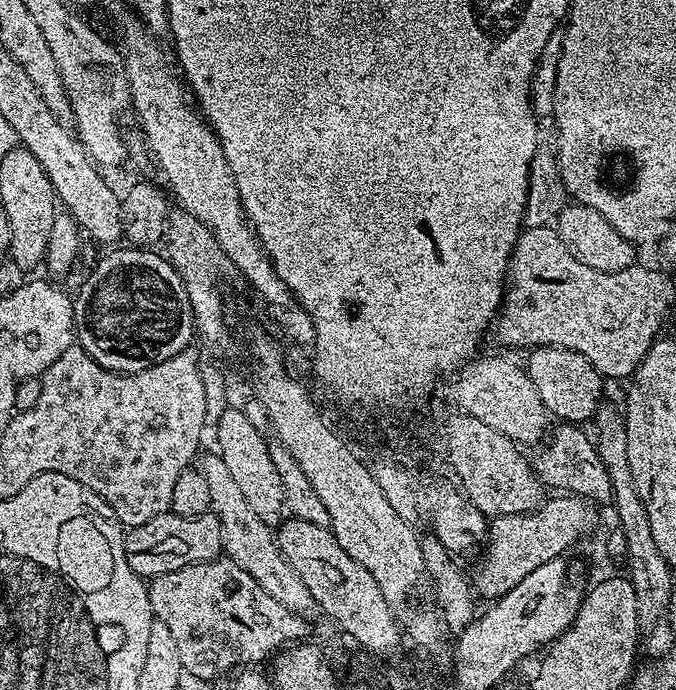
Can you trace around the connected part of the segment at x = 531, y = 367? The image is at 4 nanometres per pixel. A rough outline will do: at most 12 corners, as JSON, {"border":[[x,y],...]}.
{"border":[[537,346],[524,369],[541,407],[565,423],[600,406],[595,368]]}

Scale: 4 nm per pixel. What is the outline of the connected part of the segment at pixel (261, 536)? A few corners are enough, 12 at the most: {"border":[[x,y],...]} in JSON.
{"border":[[218,454],[198,464],[233,560],[308,618],[317,604]]}

